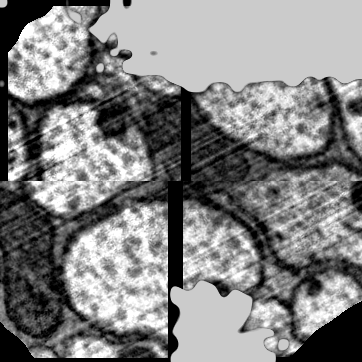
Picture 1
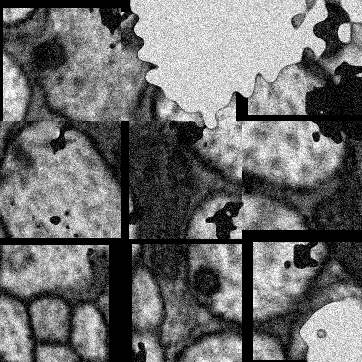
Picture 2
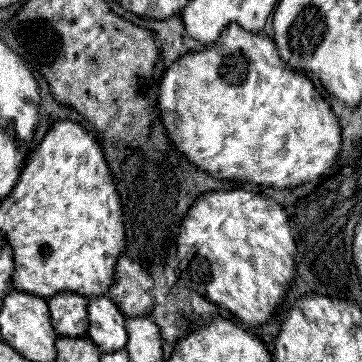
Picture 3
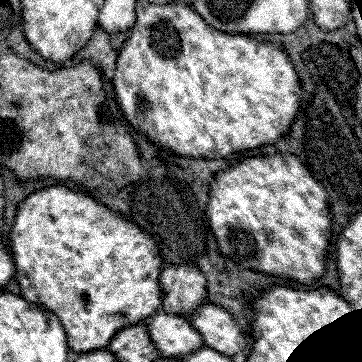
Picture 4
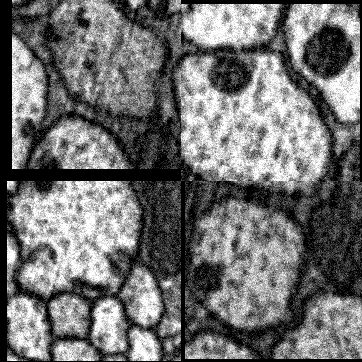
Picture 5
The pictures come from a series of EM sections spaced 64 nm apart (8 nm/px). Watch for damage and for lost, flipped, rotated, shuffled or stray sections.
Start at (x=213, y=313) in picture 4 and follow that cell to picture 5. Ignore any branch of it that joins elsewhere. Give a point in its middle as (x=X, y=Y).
(x=145, y=350)

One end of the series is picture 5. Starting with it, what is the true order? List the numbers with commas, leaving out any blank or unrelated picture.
5, 2, 1, 3, 4

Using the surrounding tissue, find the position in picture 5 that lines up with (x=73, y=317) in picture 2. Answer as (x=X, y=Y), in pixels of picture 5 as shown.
(x=92, y=309)

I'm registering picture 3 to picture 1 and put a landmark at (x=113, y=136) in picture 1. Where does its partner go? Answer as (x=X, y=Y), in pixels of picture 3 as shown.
(x=205, y=257)

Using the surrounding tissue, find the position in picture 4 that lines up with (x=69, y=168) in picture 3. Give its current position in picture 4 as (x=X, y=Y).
(x=61, y=228)

